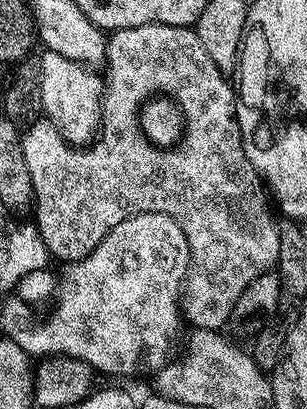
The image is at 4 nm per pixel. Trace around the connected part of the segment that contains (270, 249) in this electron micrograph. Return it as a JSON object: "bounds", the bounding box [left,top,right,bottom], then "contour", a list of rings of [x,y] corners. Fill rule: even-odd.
{"bounds":[22,23,280,331],"contour":[[[145,23],[144,25],[136,25],[128,29],[120,29],[109,36],[104,61],[106,65],[110,65],[110,79],[108,75],[104,83],[100,134],[95,138],[92,145],[81,148],[66,143],[62,134],[45,117],[31,124],[22,136],[24,161],[28,161],[28,174],[32,177],[32,189],[34,190],[32,212],[34,211],[35,219],[33,219],[33,222],[38,228],[38,235],[44,241],[47,252],[53,258],[55,255],[58,261],[74,263],[77,259],[85,259],[88,253],[92,253],[92,249],[96,249],[96,245],[100,245],[102,238],[113,227],[131,215],[140,211],[159,211],[164,215],[170,215],[184,229],[184,237],[188,241],[188,249],[190,250],[190,268],[186,271],[184,286],[180,292],[181,314],[184,316],[185,322],[186,319],[190,322],[189,326],[191,328],[203,327],[209,331],[225,328],[230,321],[232,305],[236,305],[240,293],[244,293],[244,289],[248,289],[248,285],[252,285],[252,281],[256,281],[256,277],[273,272],[280,253],[280,237],[278,236],[280,227],[279,224],[274,224],[275,212],[272,210],[272,203],[268,198],[268,188],[262,182],[262,176],[254,168],[252,161],[248,161],[248,157],[244,153],[242,134],[238,124],[238,104],[236,102],[235,88],[232,86],[232,83],[230,87],[229,81],[226,80],[229,78],[219,69],[216,61],[212,61],[212,57],[208,57],[208,49],[204,49],[202,39],[198,36],[197,30],[193,26],[177,27],[167,23]],[[151,97],[173,99],[182,112],[184,130],[177,142],[169,147],[158,147],[146,136],[144,129],[140,125],[142,105]]]}

